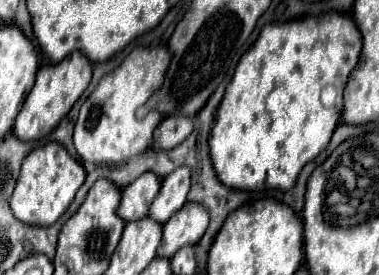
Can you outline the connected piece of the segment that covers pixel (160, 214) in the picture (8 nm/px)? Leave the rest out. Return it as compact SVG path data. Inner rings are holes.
M178 167L168 177L162 179L160 193L152 201L148 217L158 223L166 223L176 211L184 207L188 191L190 191L190 169Z

